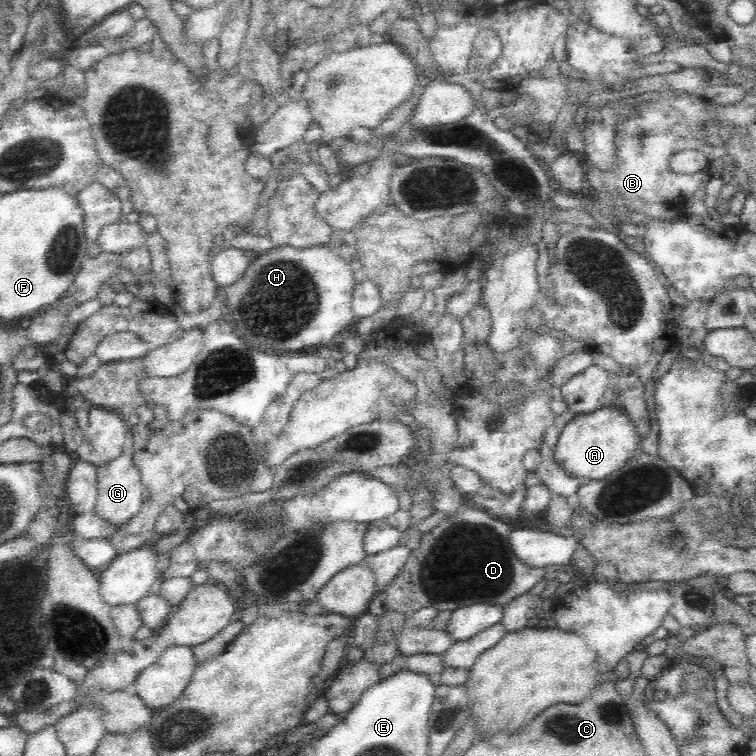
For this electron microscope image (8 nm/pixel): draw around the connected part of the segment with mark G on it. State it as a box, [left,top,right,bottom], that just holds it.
[93,454,144,527]

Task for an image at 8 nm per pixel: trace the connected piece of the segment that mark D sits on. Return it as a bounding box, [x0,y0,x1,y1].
[368,505,546,623]

